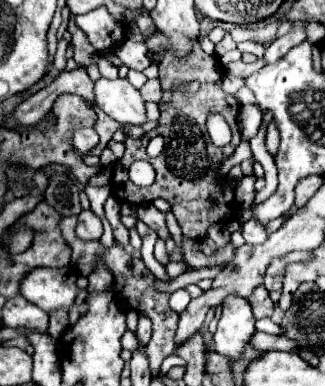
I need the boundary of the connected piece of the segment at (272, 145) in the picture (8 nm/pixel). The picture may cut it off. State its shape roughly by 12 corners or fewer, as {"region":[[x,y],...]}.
{"region":[[272,120],[266,128],[266,148],[274,156],[280,144],[280,132]]}

